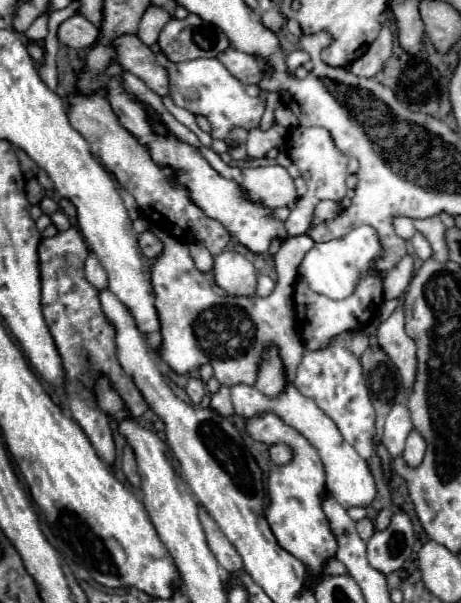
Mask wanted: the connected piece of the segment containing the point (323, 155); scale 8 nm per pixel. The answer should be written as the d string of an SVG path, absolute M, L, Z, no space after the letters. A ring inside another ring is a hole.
M301 125L289 131L287 155L299 167L301 177L307 181L307 193L297 201L295 209L291 211L291 215L285 221L289 235L301 235L301 233L311 229L311 219L313 219L313 213L315 213L315 207L319 201L323 201L323 199L341 201L345 197L345 193L347 193L345 179L347 179L349 157L337 149L337 145L335 145L335 141L327 129L323 129L323 127L301 127Z

